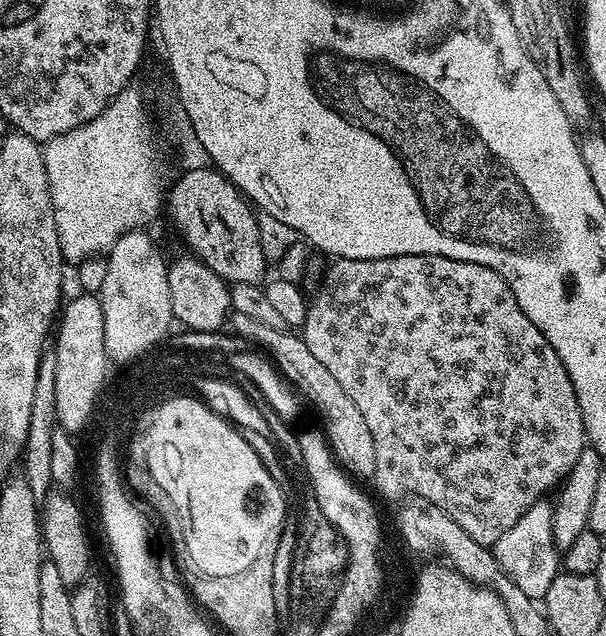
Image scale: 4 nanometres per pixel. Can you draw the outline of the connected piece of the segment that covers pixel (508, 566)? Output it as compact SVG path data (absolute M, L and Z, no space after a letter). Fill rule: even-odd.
M543 498L498 539L492 551L508 578L520 586L521 593L535 602L542 602L552 582L560 575L560 552L552 538L552 514L554 509L549 499Z

